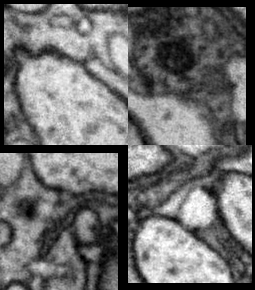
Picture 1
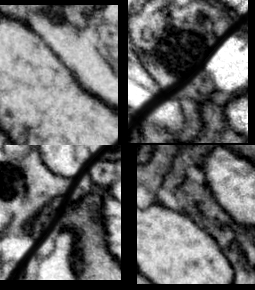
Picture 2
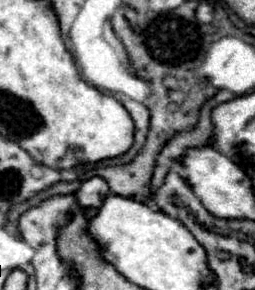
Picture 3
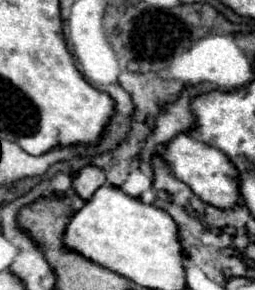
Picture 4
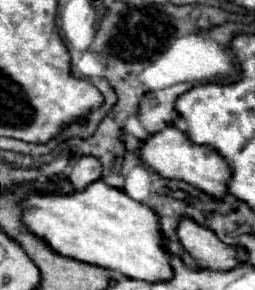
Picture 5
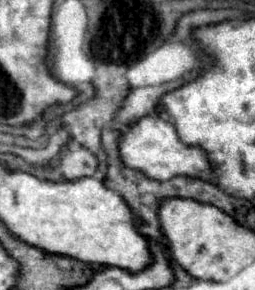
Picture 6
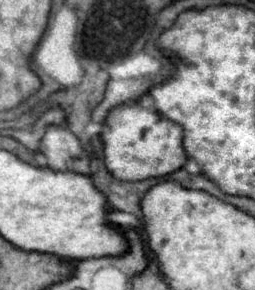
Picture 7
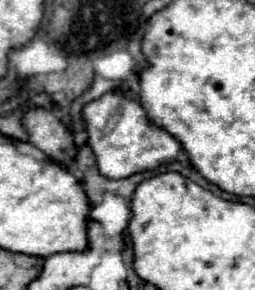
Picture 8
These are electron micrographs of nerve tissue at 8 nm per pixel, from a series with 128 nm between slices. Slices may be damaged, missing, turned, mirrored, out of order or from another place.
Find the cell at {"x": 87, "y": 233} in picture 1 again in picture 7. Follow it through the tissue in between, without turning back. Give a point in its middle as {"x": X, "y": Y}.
{"x": 62, "y": 147}

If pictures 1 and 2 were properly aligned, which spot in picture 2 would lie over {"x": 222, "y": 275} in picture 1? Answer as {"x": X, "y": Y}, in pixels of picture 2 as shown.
{"x": 228, "y": 271}

